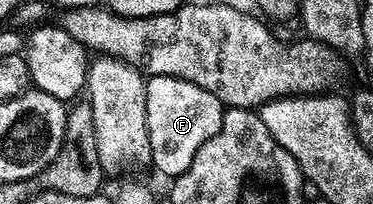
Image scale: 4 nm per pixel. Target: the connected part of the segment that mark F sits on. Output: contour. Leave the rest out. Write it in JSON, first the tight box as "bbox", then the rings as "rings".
{"bbox":[147,76,223,180],"rings":[[[171,76],[150,77],[147,82],[147,89],[149,91],[147,128],[151,132],[149,144],[151,162],[157,165],[159,173],[166,174],[166,179],[172,180],[178,174],[187,172],[187,168],[191,168],[191,160],[195,156],[195,152],[199,152],[201,145],[207,140],[211,140],[211,136],[215,136],[215,132],[219,132],[223,107],[218,98],[211,96],[211,92],[199,88],[194,82],[179,80]]]}

